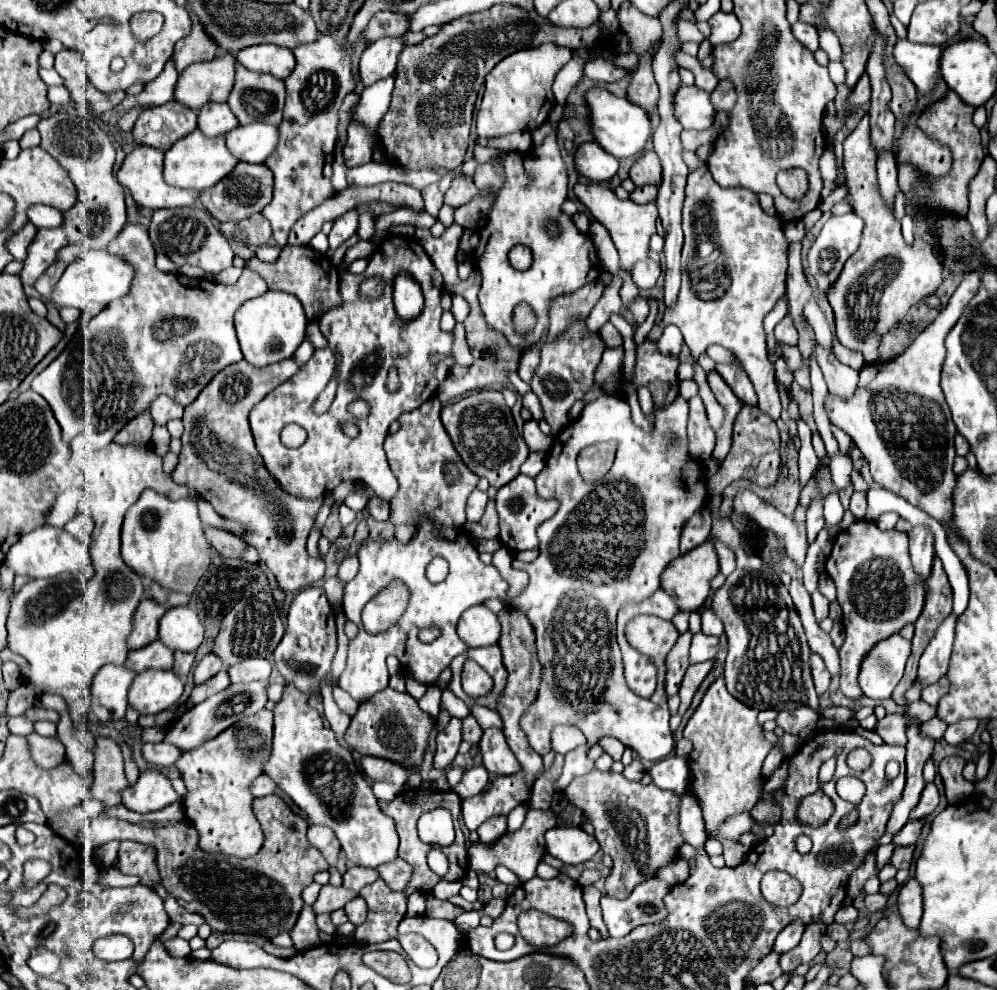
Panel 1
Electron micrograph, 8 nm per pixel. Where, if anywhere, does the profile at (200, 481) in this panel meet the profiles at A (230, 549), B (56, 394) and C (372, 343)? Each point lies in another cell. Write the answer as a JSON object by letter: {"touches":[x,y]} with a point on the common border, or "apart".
{"A":{"touches":[244,541]},"B":{"touches":[210,380]},"C":{"touches":[259,453]}}

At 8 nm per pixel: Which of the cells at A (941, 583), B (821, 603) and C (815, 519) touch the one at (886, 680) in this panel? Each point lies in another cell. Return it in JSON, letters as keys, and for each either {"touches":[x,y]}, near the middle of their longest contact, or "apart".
{"A":{"touches":[904,668]},"B":"apart","C":"apart"}

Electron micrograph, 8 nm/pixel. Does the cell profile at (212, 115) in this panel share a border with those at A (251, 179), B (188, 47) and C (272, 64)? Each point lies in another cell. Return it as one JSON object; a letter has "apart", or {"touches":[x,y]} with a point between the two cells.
{"A":"apart","B":"apart","C":"apart"}

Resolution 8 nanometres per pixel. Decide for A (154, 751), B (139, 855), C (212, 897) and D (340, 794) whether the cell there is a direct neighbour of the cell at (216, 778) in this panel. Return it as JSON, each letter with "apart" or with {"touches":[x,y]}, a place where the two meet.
{"A":{"touches":[177,759]},"B":"apart","C":{"touches":[226,854]},"D":{"touches":[272,741]}}

